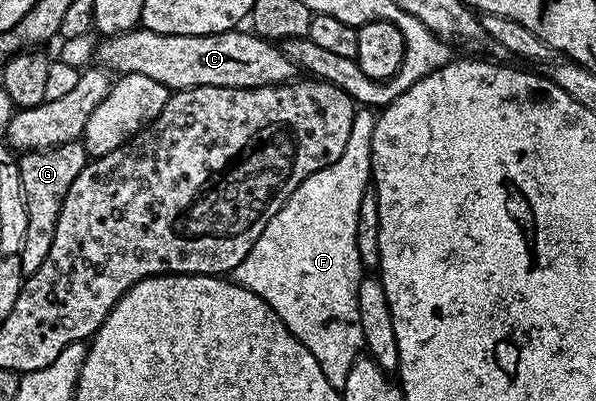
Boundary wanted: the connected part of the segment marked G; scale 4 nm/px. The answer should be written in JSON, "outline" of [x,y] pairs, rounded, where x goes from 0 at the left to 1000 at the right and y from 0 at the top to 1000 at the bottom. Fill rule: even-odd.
{"outline":[[[136,352],[101,359],[79,374],[45,374],[29,387],[32,456],[37,461],[37,496],[47,539],[47,569],[40,569],[40,608],[27,636],[39,686],[49,688],[60,678],[60,668],[67,668],[67,658],[74,658],[74,638],[81,638],[81,618],[87,618],[87,599],[94,589],[94,549],[101,549],[107,489],[114,489],[121,449],[134,439],[146,401],[144,367]]]}

